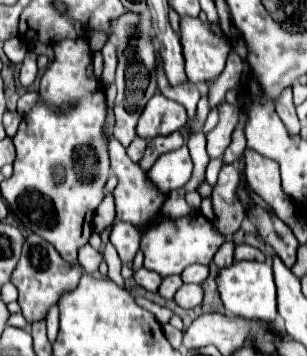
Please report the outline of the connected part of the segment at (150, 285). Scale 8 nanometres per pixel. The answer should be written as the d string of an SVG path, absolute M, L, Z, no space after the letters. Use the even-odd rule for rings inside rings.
M147 268L137 270L137 272L133 274L133 278L135 278L135 282L137 282L141 288L145 288L145 290L149 290L149 292L157 292L157 288L161 286L161 280L163 280L157 272L151 272L151 270L147 270Z

